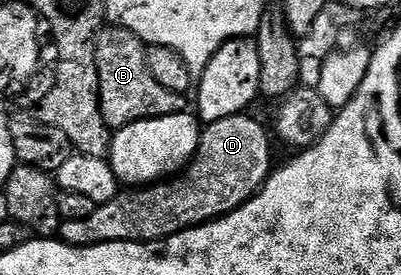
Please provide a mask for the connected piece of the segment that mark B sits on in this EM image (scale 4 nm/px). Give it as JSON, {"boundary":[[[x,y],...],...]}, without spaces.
{"boundary":[[[118,27],[104,28],[95,38],[95,62],[101,115],[112,131],[129,125],[127,109],[171,109],[181,113],[188,108],[184,94],[165,91],[165,87],[153,79],[153,71],[149,71],[147,62],[147,45],[133,31]]]}

